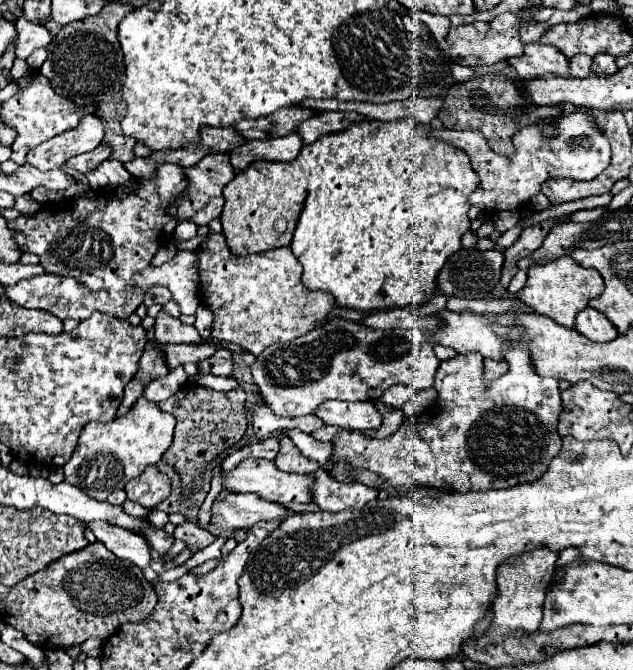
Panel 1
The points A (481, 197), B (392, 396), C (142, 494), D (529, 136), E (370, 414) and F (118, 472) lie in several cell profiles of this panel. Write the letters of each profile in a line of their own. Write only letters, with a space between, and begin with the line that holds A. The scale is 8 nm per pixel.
A D
B
C
E
F

